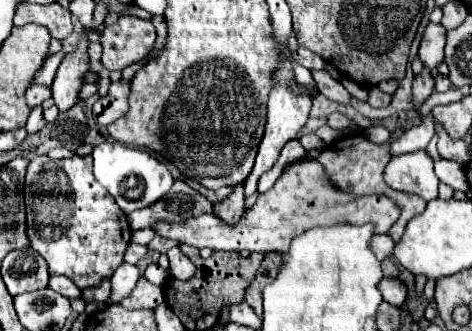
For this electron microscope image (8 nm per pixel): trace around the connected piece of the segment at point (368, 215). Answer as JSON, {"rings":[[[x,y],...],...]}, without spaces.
{"rings":[[[302,160],[290,164],[276,184],[258,196],[256,204],[244,212],[244,218],[238,226],[222,224],[214,214],[204,214],[190,218],[186,222],[156,222],[152,230],[168,240],[178,244],[188,244],[194,248],[212,248],[212,250],[248,250],[248,252],[278,252],[288,254],[292,238],[300,236],[304,230],[316,226],[334,226],[334,224],[366,224],[372,222],[376,234],[386,234],[390,226],[398,220],[398,206],[384,196],[366,196],[356,198],[336,190],[328,180],[324,180],[324,170],[316,160]]]}

